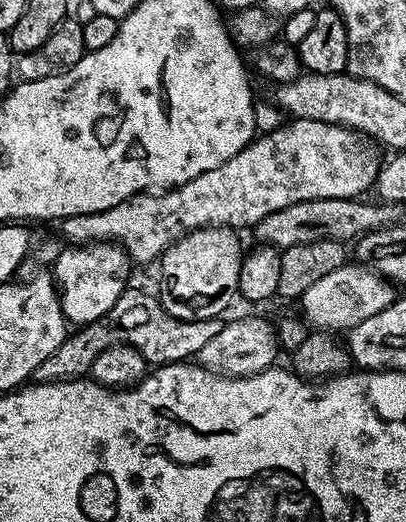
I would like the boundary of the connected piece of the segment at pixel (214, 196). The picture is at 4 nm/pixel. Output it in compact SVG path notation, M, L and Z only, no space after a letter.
M292 119L289 123L291 124L285 125L284 128L273 129L268 136L260 135L252 139L246 148L229 158L229 162L213 170L205 170L205 174L189 182L166 190L141 192L109 210L101 210L88 216L68 216L67 219L58 221L57 228L63 231L62 239L75 246L90 245L87 244L90 240L116 240L120 244L118 247L124 253L127 251L136 265L147 264L150 260L158 261L170 244L198 228L251 230L257 222L261 222L261 218L277 210L285 210L285 206L317 198L354 200L362 197L366 193L363 191L376 183L381 159L379 160L378 154L375 153L376 145L370 139L364 138L352 128L321 121Z

